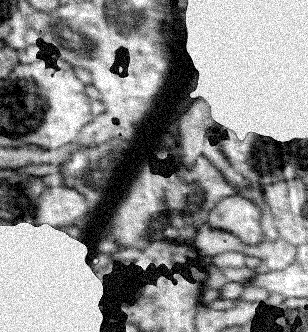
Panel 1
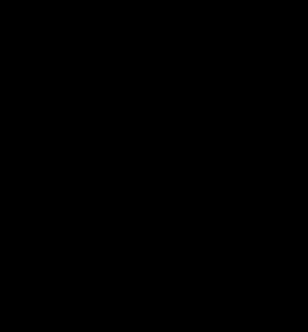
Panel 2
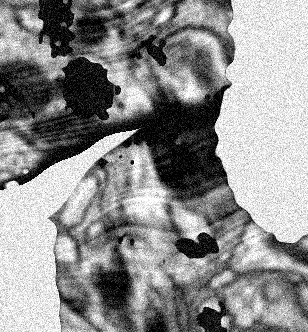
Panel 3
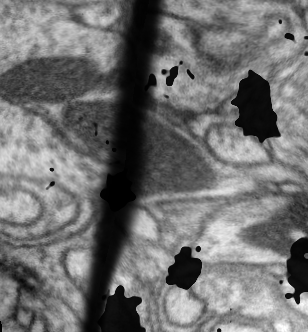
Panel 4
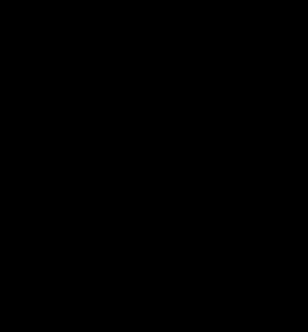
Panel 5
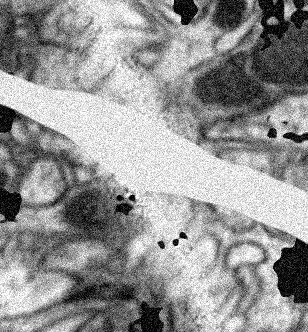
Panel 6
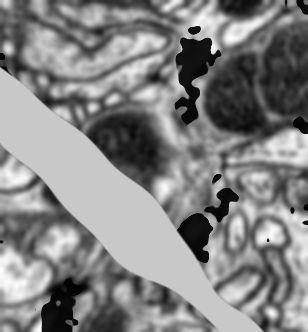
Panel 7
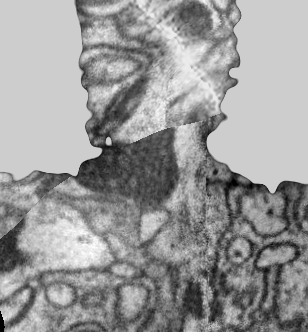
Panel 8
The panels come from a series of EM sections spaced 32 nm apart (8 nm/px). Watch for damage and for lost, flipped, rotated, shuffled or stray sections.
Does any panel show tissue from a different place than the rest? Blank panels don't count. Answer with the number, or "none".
1

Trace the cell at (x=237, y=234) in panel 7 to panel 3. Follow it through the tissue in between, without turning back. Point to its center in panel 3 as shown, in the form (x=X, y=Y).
(x=95, y=233)

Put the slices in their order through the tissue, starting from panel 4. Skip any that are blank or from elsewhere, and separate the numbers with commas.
4, 3, 8, 6, 7

